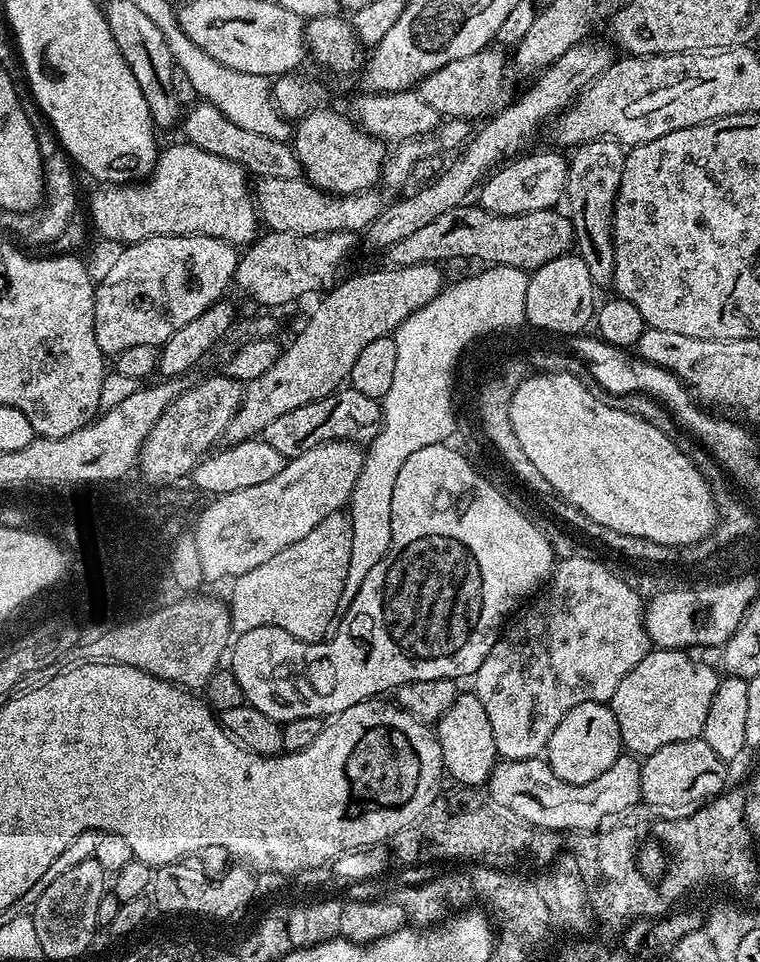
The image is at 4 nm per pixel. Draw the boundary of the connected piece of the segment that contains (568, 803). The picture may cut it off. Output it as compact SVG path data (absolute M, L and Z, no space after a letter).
M622 754L614 766L606 770L606 774L598 774L594 782L571 784L562 782L562 778L554 774L547 759L500 760L488 779L486 792L499 805L506 806L534 827L548 828L561 834L583 834L599 829L605 822L623 816L628 809L641 803L640 766L641 761L635 755Z

